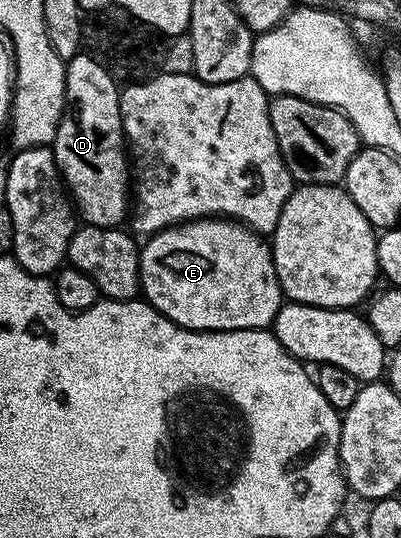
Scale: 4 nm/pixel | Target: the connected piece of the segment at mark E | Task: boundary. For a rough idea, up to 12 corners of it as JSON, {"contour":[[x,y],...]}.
{"contour":[[228,218],[140,245],[145,303],[198,332],[268,329],[273,249]]}

